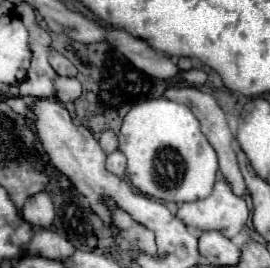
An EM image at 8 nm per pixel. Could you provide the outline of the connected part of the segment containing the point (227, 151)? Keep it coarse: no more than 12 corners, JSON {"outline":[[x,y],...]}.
{"outline":[[168,86],[164,96],[194,112],[218,154],[220,172],[236,194],[240,174],[234,134],[212,94],[192,86]]}

